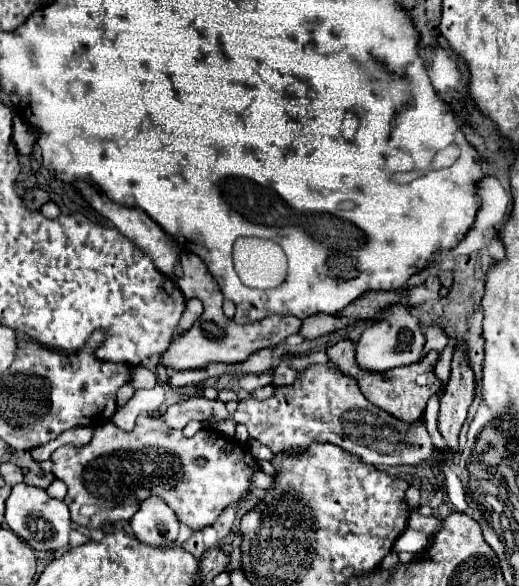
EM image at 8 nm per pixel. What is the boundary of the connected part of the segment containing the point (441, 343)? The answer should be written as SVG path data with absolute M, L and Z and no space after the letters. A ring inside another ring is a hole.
M437 325L430 326L425 336L426 336L426 343L420 360L422 360L428 354L428 352L432 350L440 353L447 344L446 335L443 334L441 328Z

